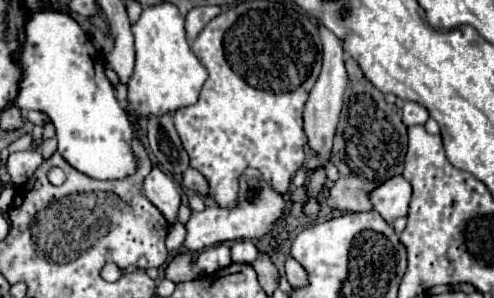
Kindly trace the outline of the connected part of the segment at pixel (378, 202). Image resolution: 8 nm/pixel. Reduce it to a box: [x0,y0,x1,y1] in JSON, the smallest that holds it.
[370,176,412,224]

